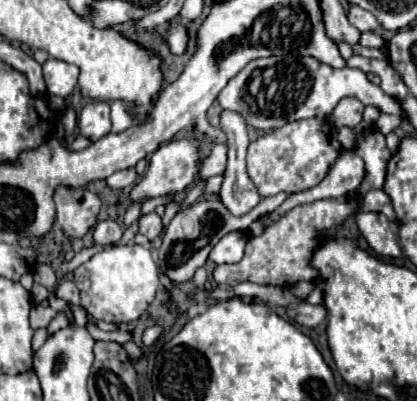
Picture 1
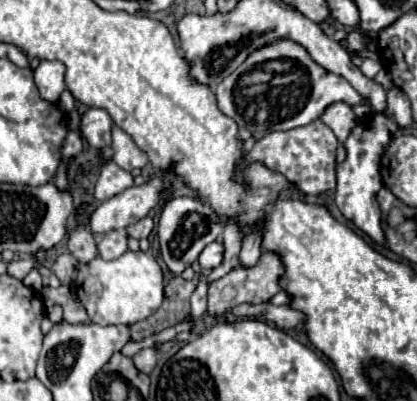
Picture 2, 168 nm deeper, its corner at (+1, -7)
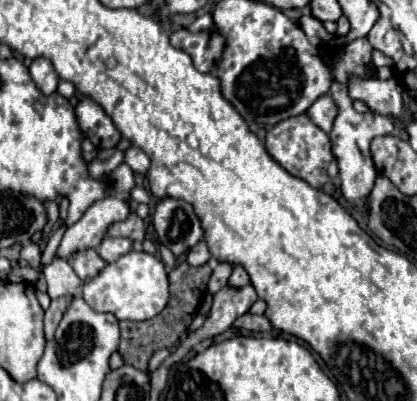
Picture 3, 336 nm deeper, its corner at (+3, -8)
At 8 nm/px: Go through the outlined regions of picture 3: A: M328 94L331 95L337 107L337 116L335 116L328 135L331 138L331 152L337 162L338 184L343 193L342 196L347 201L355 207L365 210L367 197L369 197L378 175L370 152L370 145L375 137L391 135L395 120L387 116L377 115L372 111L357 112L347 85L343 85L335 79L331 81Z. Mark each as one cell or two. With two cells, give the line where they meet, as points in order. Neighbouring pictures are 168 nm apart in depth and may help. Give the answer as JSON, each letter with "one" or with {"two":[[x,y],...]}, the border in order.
{"A":"one"}

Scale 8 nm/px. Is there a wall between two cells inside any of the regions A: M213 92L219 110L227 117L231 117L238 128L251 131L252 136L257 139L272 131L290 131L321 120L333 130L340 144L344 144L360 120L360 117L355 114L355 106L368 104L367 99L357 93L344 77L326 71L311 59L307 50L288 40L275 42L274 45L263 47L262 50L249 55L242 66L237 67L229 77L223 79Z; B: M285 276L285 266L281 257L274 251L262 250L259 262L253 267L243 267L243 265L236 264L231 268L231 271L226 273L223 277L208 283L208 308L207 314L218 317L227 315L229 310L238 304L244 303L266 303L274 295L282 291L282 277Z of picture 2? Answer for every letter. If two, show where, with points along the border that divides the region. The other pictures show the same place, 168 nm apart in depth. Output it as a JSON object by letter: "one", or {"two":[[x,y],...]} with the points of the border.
{"A":{"two":[[353,108],[346,102],[333,102],[320,115],[320,119]]},"B":"one"}

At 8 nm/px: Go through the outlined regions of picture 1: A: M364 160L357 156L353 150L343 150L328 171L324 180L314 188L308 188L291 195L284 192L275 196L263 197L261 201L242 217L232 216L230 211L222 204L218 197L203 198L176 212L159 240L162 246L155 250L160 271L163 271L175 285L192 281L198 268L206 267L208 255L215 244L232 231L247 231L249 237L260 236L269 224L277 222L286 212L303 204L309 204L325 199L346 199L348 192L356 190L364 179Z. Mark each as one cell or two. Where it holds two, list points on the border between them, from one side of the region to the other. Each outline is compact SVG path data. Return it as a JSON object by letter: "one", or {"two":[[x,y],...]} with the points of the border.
{"A":{"two":[[289,196],[275,208],[260,215],[247,230]]}}

